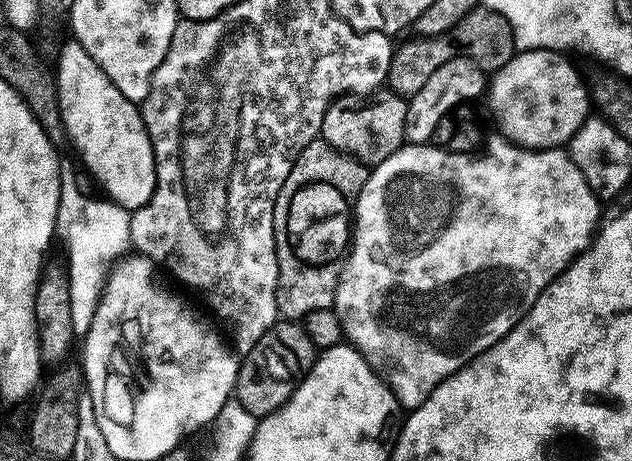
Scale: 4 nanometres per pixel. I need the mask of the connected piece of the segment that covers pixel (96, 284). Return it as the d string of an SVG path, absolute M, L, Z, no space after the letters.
M65 156L59 161L59 206L56 225L61 228L66 226L73 330L77 336L85 336L91 328L96 306L99 305L99 295L108 268L130 247L131 215L128 209L116 205L114 201L95 200L81 192L77 188L76 161L72 160Z

